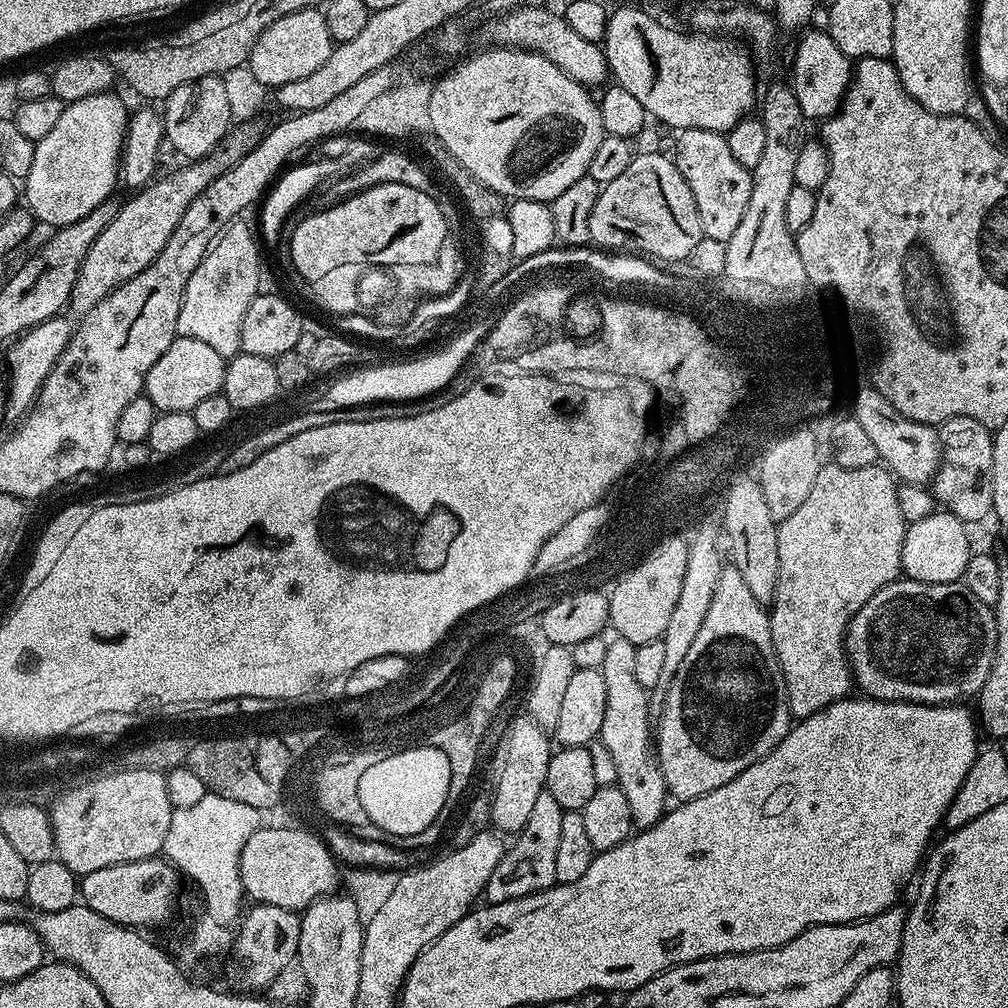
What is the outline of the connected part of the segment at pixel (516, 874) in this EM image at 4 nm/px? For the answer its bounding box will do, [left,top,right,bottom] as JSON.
[483,790,565,904]

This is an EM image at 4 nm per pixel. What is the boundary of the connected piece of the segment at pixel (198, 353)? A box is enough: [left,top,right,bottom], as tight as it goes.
[143,336,226,413]

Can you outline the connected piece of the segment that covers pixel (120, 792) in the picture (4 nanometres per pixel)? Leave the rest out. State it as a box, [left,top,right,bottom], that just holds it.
[50,766,173,878]

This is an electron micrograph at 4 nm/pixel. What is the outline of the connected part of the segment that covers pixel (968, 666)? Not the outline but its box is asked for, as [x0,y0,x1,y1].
[844,578,996,704]

